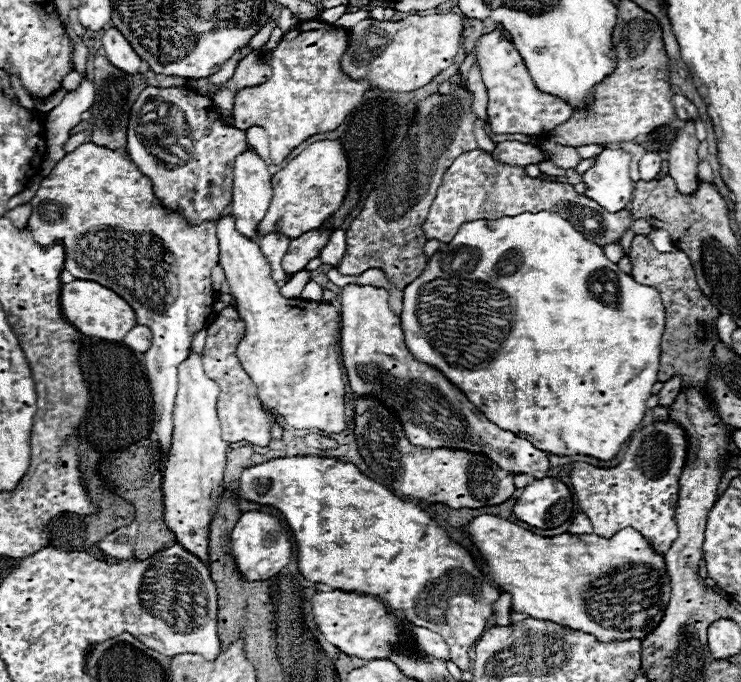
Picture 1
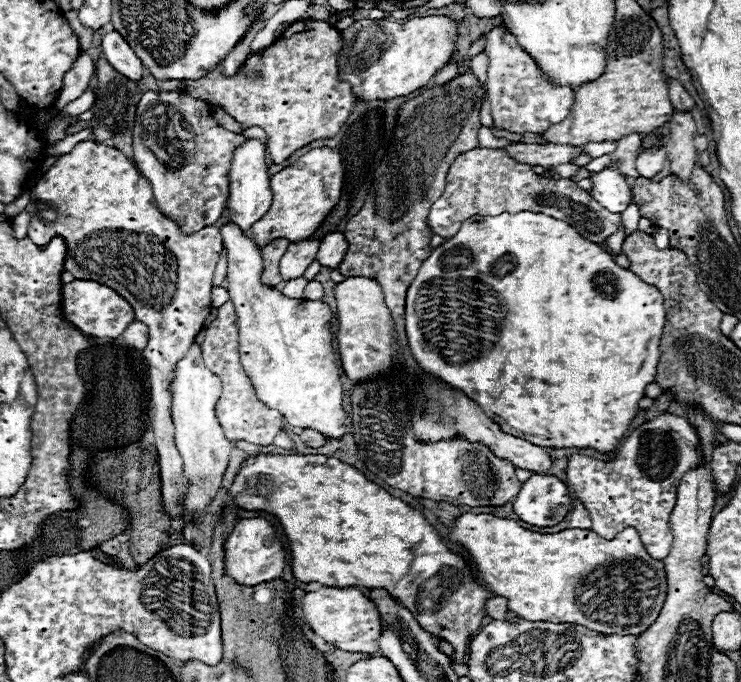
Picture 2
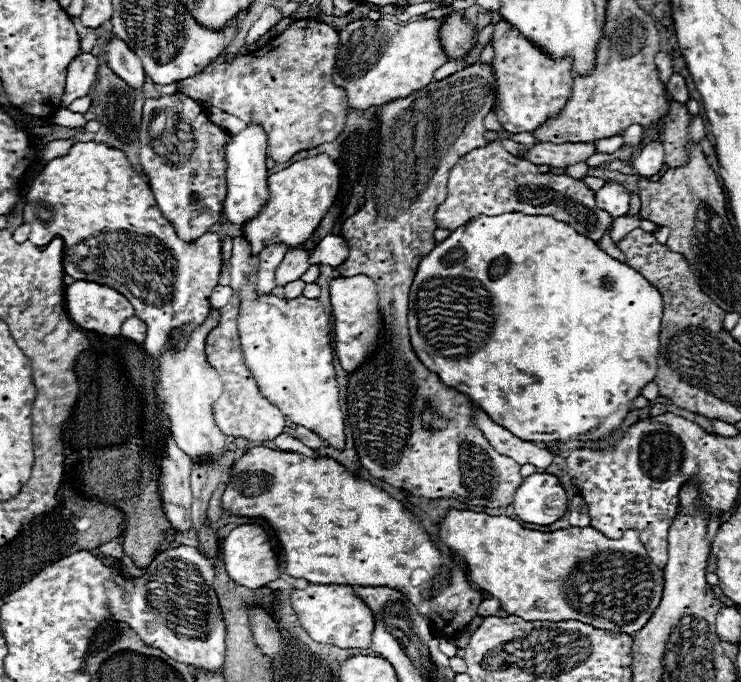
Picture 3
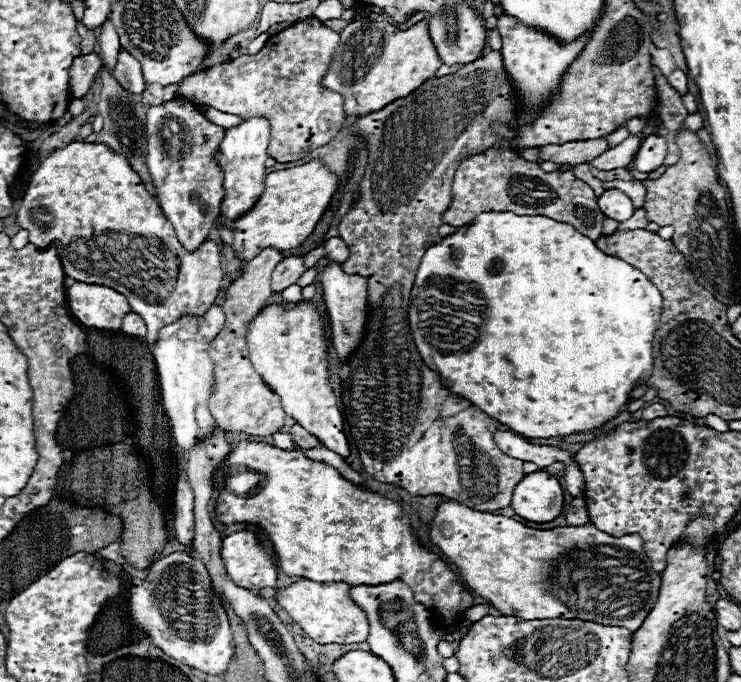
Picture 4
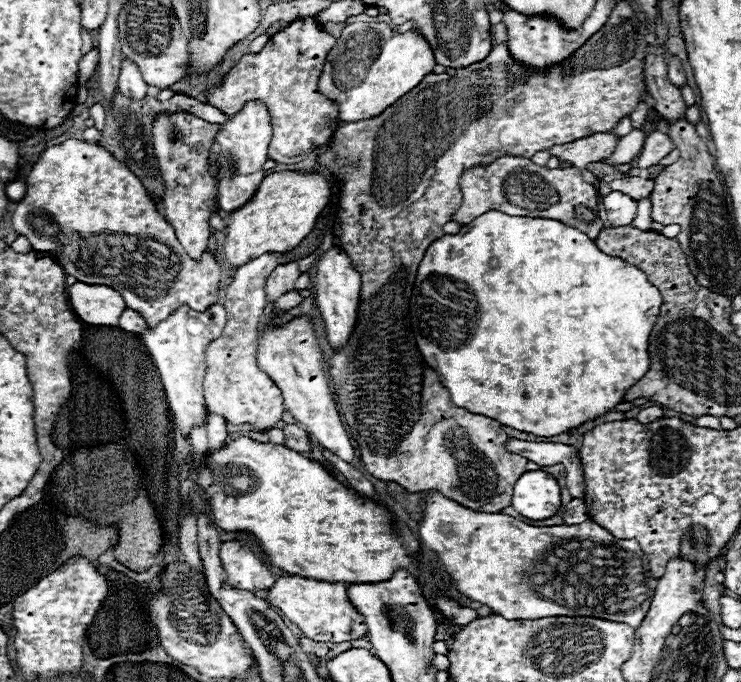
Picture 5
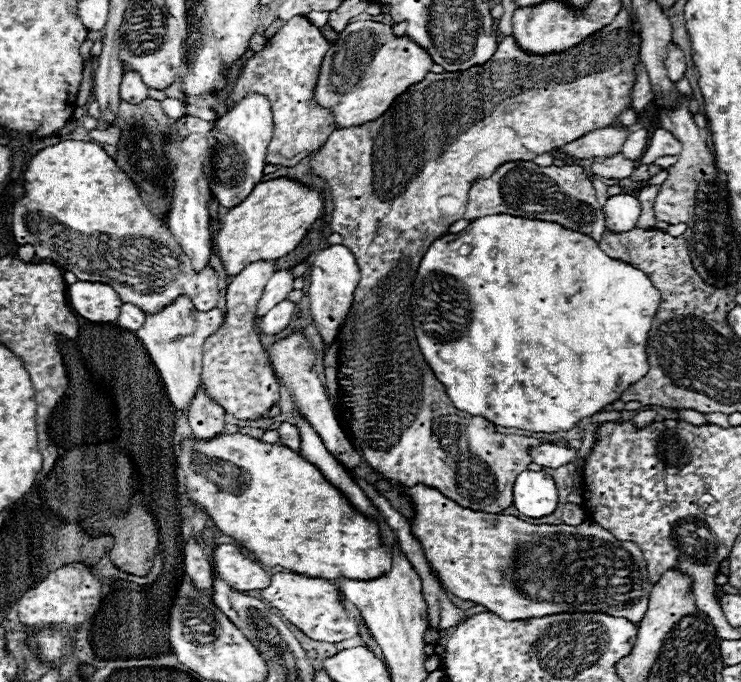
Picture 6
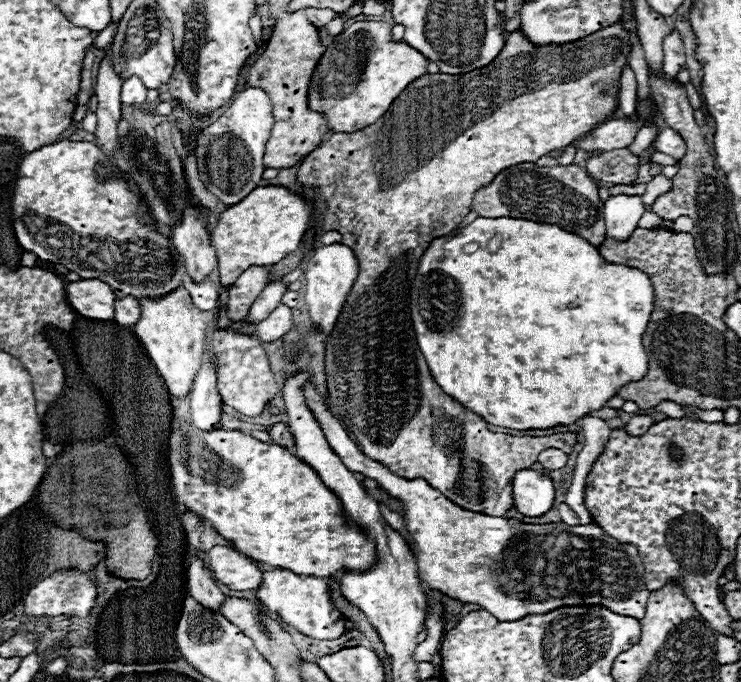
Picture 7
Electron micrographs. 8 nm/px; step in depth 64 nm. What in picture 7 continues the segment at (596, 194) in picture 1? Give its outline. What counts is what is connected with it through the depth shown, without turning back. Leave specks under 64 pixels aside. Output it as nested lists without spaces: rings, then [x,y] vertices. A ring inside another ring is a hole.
[[[612,196],[604,202],[604,222],[606,234],[614,240],[628,240],[630,234],[638,228],[642,216],[642,196]]]

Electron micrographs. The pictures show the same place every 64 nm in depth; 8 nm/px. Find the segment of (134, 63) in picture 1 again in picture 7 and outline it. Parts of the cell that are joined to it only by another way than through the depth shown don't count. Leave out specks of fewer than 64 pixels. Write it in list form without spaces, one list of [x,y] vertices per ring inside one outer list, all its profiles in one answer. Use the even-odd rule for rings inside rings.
[[[132,76],[132,78],[124,80],[120,100],[124,106],[140,106],[146,102],[146,92],[148,92],[148,88],[140,82],[140,78]]]

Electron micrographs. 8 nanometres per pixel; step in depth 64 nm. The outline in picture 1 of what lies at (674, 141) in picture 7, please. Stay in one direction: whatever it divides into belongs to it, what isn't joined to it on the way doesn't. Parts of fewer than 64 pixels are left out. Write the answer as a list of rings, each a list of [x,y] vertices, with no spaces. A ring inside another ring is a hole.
[[[646,152],[640,160],[640,178],[642,180],[654,180],[656,174],[660,172],[660,166],[662,166],[660,152]]]

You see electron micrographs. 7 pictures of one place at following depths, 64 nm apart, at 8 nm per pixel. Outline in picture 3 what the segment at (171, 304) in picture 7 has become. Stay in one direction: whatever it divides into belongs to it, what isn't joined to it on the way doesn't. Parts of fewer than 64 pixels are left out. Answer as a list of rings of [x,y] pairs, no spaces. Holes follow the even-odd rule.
[[[212,308],[206,322],[194,330],[194,340],[188,340],[182,350],[174,350],[174,344],[176,344],[174,336],[178,336],[182,330],[172,332],[164,354],[160,356],[160,386],[162,386],[164,414],[170,420],[170,430],[172,430],[172,436],[174,436],[178,448],[184,454],[188,454],[188,458],[196,458],[196,456],[214,458],[214,456],[226,452],[226,444],[224,444],[226,436],[216,426],[214,412],[212,412],[212,404],[216,402],[216,398],[222,392],[222,382],[218,378],[216,370],[208,364],[206,350],[204,350],[208,332],[212,328],[216,328],[218,320],[220,320],[220,312]]]

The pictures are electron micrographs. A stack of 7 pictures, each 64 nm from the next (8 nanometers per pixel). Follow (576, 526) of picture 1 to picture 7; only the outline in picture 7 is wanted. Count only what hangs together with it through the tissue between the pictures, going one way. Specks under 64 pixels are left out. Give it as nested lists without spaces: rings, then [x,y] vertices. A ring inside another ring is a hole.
[[[558,504],[558,512],[560,512],[560,518],[562,518],[562,522],[566,522],[566,524],[570,524],[570,526],[576,526],[578,524],[578,516],[576,516],[576,512],[568,506],[568,504]]]

